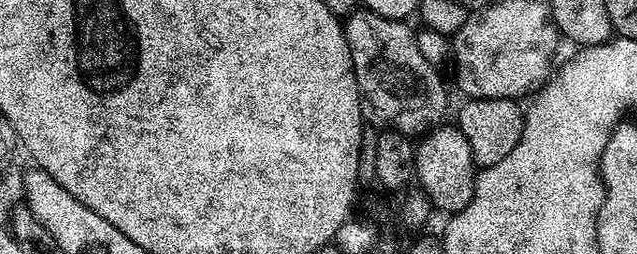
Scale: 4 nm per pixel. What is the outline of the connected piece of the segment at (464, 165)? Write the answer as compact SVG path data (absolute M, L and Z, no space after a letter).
M437 124L422 137L415 146L415 178L425 190L432 205L439 211L446 210L446 215L459 213L473 198L475 181L475 163L473 153L467 144L467 136L456 125Z

